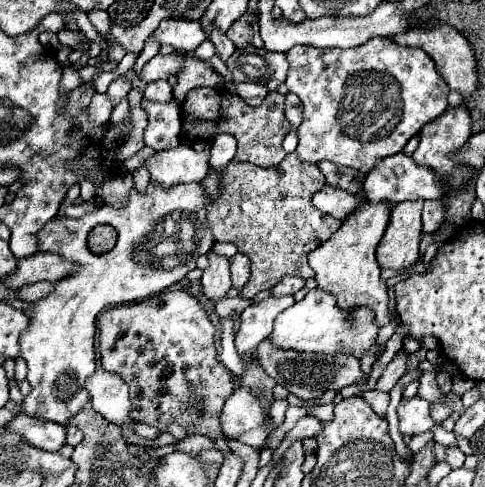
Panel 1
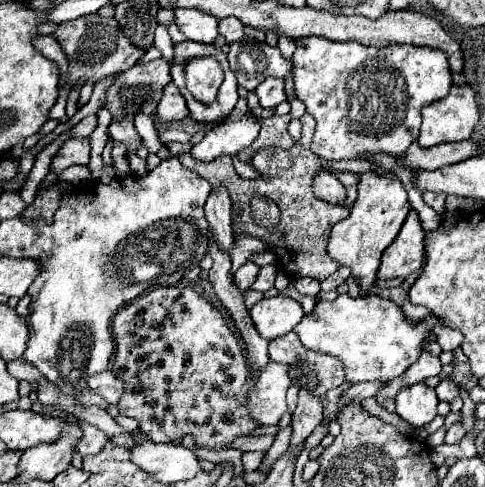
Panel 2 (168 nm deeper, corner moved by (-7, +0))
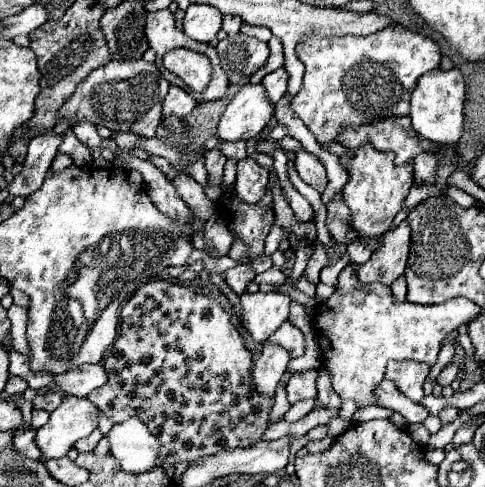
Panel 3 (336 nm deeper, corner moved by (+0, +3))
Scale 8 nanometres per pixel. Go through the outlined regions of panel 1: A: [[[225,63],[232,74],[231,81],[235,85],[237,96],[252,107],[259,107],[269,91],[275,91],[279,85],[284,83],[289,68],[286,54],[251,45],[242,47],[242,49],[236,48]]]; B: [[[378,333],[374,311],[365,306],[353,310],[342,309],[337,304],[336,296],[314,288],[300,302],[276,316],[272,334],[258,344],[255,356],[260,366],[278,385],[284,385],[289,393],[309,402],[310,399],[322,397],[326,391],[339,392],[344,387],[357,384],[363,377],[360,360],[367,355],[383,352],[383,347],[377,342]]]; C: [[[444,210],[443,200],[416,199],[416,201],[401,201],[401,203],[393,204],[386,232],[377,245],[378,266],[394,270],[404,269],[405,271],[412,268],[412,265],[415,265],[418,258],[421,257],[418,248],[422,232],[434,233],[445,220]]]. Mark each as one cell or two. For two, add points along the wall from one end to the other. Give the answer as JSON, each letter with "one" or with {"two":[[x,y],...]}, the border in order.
{"A":{"two":[[234,83],[252,81],[264,85],[269,90]]},"B":{"two":[[270,338],[275,345],[281,348],[312,353],[344,353],[350,354],[359,360]]},"C":{"two":[[423,200],[420,215],[423,231]]}}

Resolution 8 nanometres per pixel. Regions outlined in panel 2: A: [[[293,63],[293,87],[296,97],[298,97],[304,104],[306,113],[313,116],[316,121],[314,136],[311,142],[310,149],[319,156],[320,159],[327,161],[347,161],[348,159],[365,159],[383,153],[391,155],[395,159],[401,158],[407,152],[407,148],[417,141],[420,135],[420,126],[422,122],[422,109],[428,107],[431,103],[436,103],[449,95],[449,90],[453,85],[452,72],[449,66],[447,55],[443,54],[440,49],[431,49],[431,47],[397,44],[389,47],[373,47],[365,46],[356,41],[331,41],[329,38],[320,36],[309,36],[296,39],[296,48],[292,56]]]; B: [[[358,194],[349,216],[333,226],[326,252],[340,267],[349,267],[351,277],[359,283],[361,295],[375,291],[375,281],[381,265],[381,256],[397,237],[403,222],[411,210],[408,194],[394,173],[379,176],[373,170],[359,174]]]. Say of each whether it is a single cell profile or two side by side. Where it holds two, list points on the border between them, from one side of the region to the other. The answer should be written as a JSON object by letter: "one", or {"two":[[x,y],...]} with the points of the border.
{"A":"one","B":"one"}

